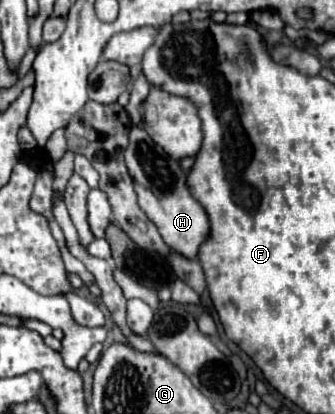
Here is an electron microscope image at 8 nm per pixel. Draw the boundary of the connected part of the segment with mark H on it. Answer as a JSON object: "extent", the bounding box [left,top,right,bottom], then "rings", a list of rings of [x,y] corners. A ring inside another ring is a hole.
{"extent":[125,125,207,259],"rings":[[[133,125],[129,131],[129,147],[125,151],[125,163],[129,175],[139,191],[139,207],[155,223],[163,241],[179,255],[193,259],[197,257],[199,243],[207,239],[207,213],[201,203],[187,191],[187,173],[181,169],[179,161],[171,159],[143,127]],[[145,187],[145,189],[143,189]]]}

